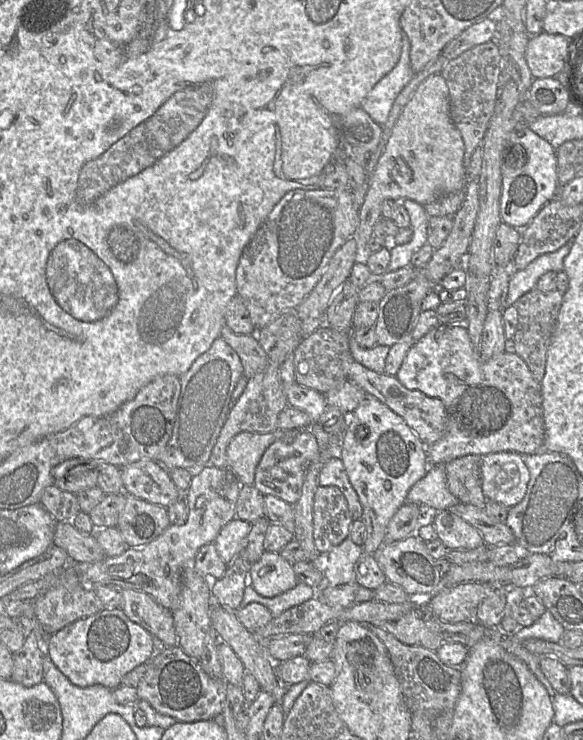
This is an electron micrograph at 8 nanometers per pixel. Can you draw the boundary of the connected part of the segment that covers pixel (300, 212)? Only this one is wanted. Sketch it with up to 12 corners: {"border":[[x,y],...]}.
{"border":[[349,188],[292,190],[244,248],[256,330],[310,294],[359,226]]}

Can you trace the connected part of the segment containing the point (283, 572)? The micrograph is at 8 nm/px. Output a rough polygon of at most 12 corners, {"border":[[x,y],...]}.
{"border":[[264,551],[249,569],[249,584],[263,597],[298,582],[293,564]]}

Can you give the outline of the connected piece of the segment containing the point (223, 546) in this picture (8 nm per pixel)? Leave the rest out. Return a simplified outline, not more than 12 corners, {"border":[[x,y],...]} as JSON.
{"border":[[234,518],[214,544],[227,565],[243,552],[251,526]]}

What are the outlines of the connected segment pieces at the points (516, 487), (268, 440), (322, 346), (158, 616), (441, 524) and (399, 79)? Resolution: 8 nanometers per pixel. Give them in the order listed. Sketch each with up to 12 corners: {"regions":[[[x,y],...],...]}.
{"regions":[[[521,454],[482,456],[487,500],[511,508],[530,473]],[[298,429],[241,432],[229,443],[228,468],[241,485],[253,485],[267,448]],[[320,327],[293,352],[295,383],[325,394],[347,379],[349,336]],[[121,590],[121,610],[166,647],[178,645],[170,610]],[[448,510],[433,525],[448,550],[485,544],[476,528]],[[403,31],[396,66],[360,105],[381,127],[415,74]]]}

